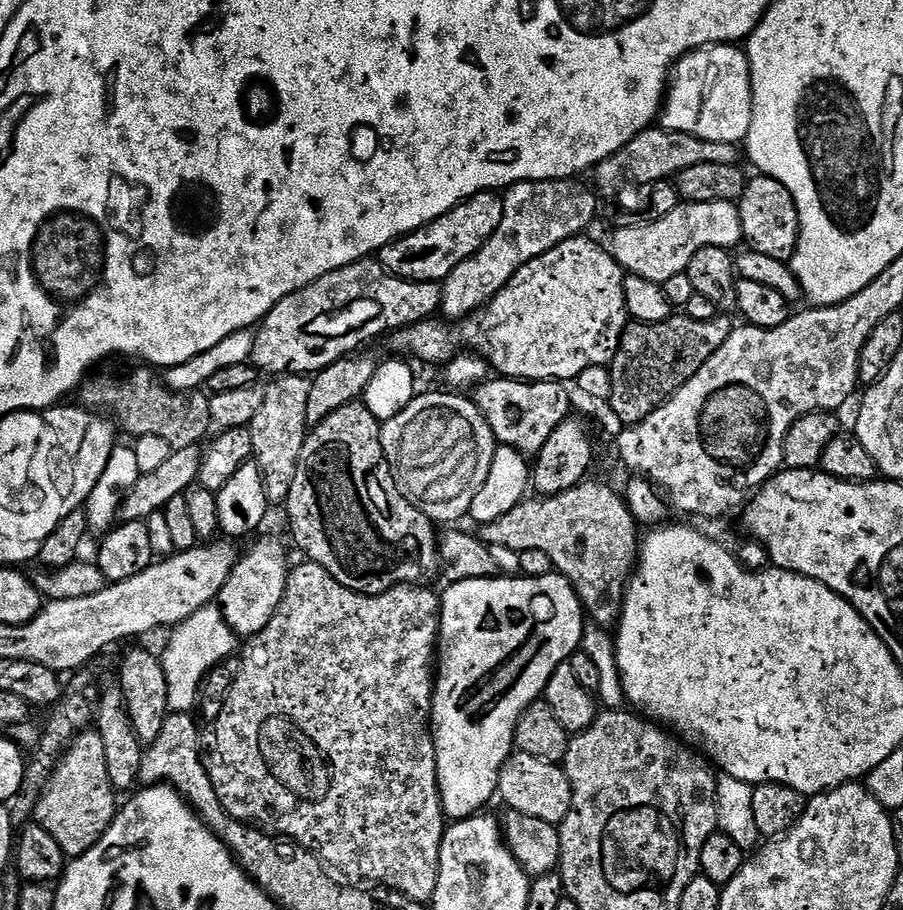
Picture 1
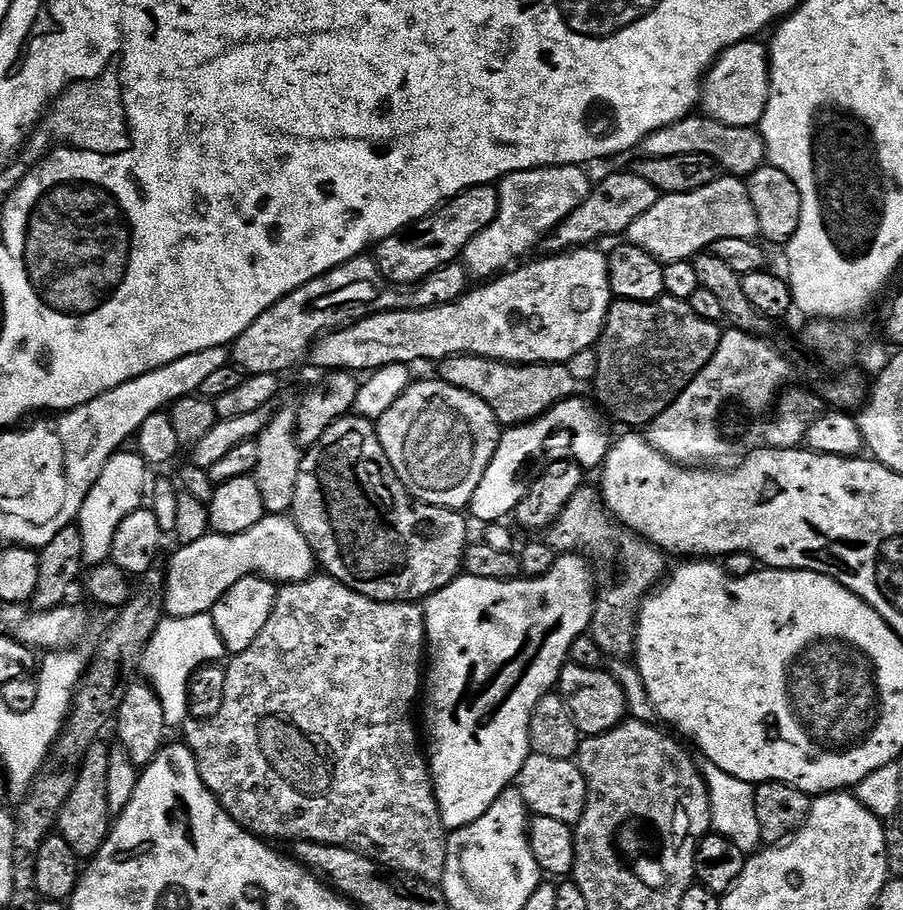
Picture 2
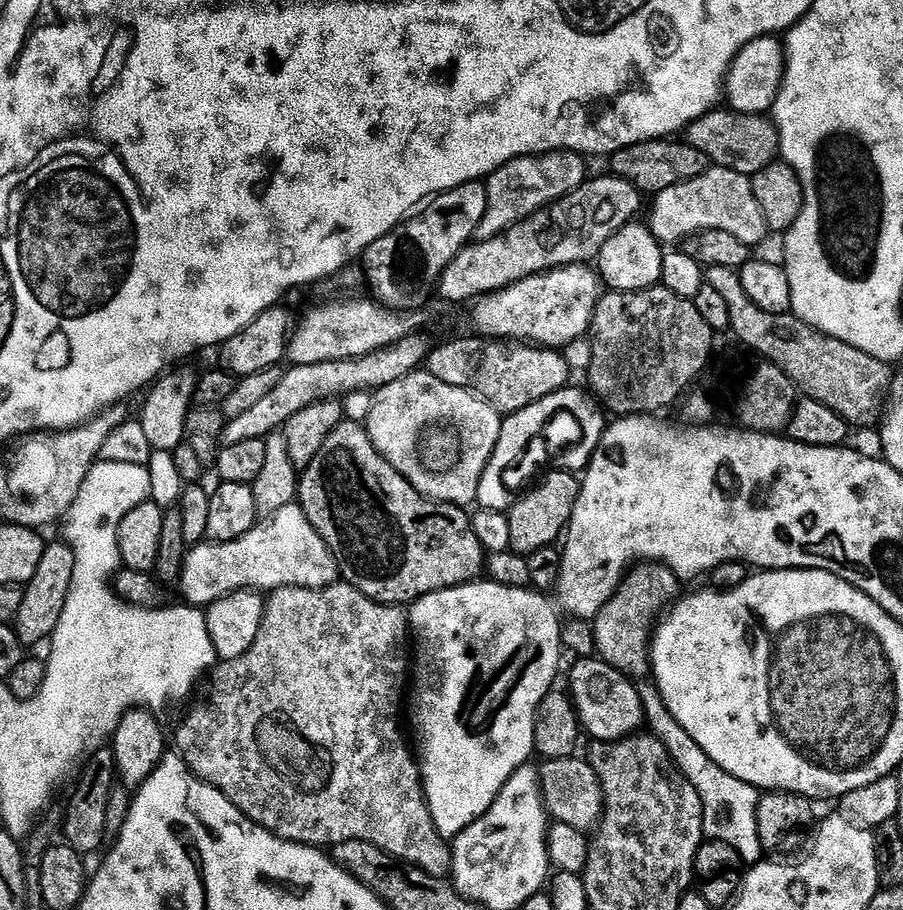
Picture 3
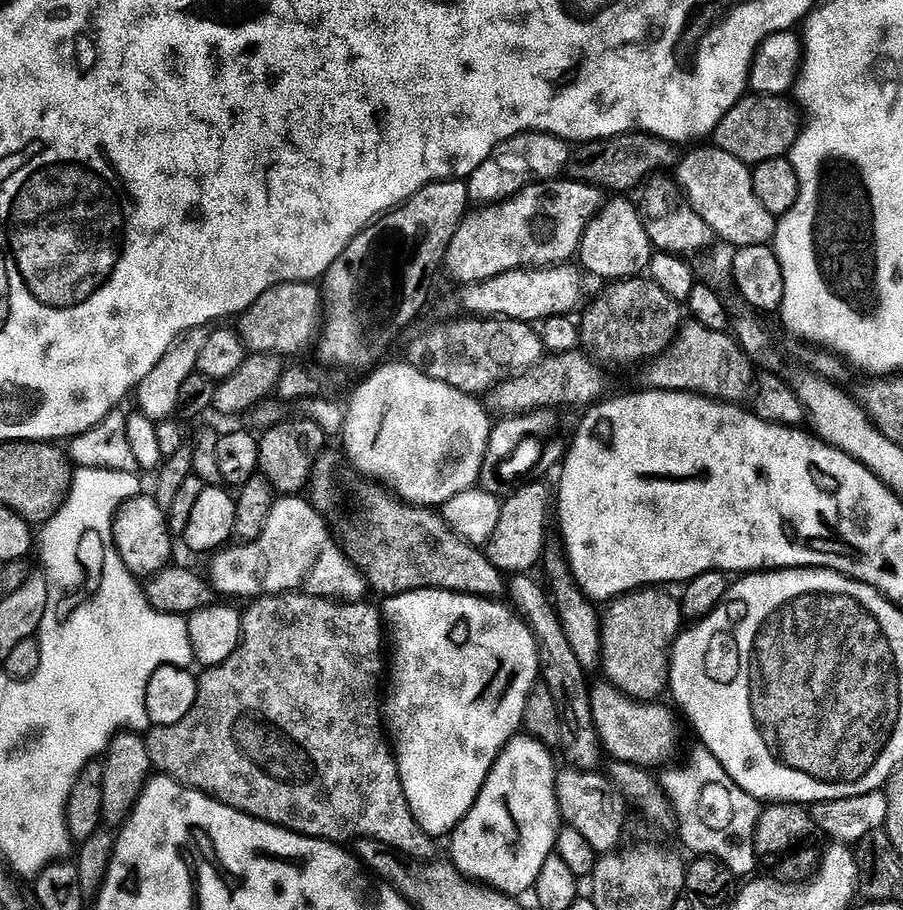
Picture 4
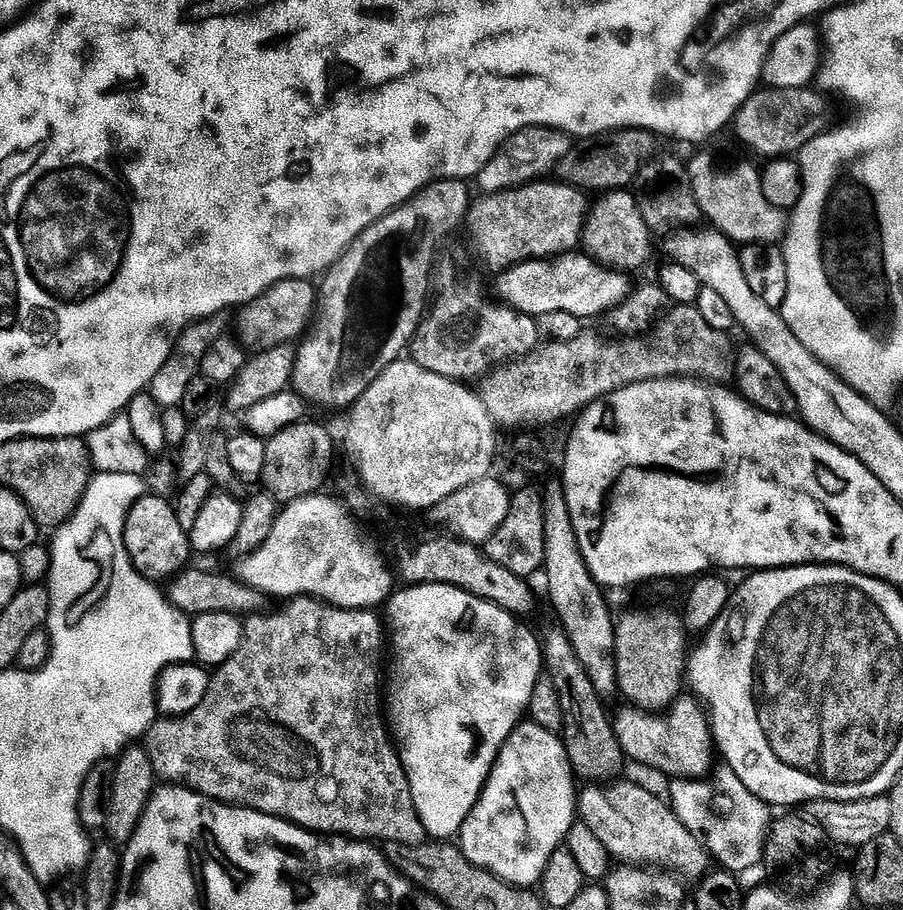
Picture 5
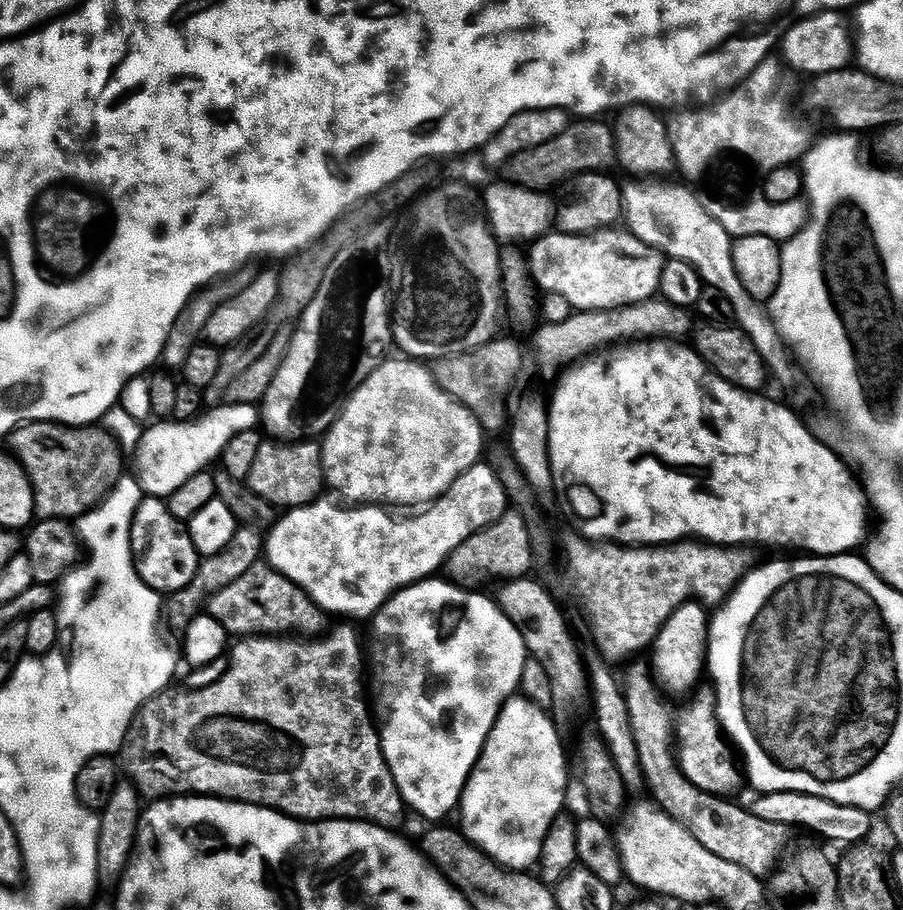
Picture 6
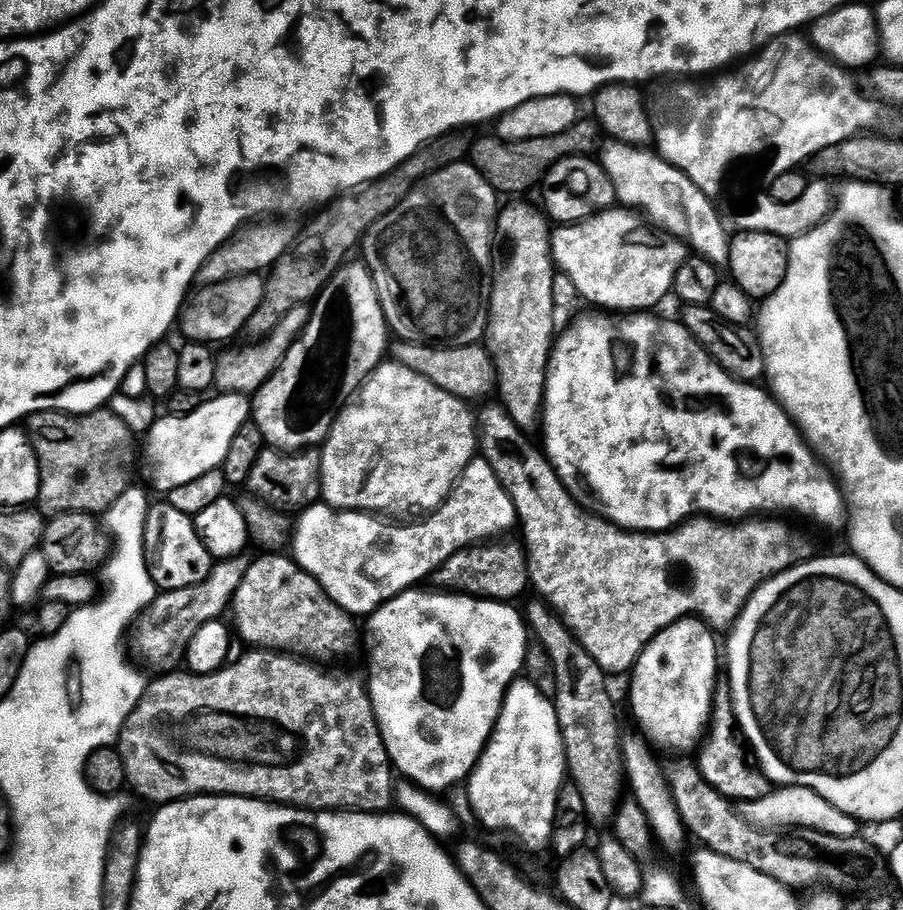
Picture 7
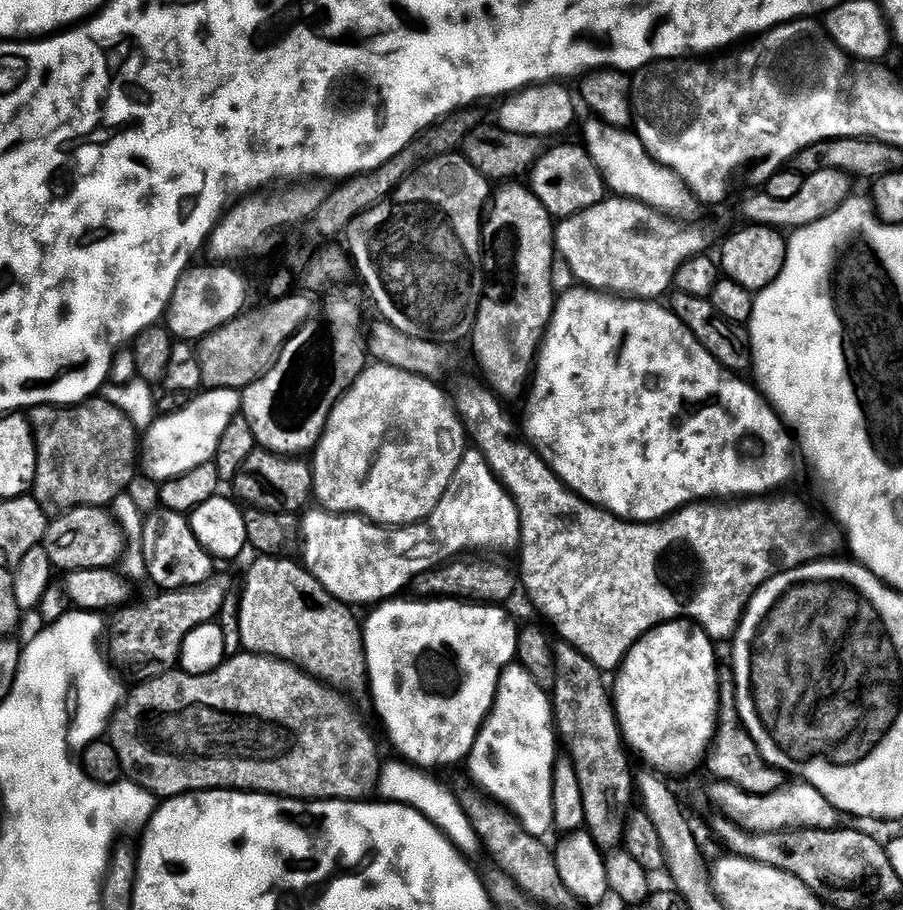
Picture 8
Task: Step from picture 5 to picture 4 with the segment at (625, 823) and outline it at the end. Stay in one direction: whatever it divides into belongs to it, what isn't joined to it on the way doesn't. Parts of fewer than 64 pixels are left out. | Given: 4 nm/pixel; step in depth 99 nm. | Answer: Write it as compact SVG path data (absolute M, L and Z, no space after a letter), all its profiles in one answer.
M568 766L568 769L561 771L556 778L556 797L558 798L558 806L560 807L560 815L563 823L567 827L578 830L578 834L582 834L590 846L598 854L607 854L617 851L621 847L624 836L624 807L626 801L619 788L615 787L611 779L600 776L594 776L591 771L575 766Z

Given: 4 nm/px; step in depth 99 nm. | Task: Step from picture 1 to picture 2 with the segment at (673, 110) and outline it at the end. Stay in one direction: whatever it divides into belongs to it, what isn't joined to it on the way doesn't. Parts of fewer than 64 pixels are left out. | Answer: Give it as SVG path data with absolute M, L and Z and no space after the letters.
M755 39L744 40L720 53L715 64L708 69L702 80L702 112L709 120L717 120L726 126L756 128L768 105L768 82L770 79L770 52Z

